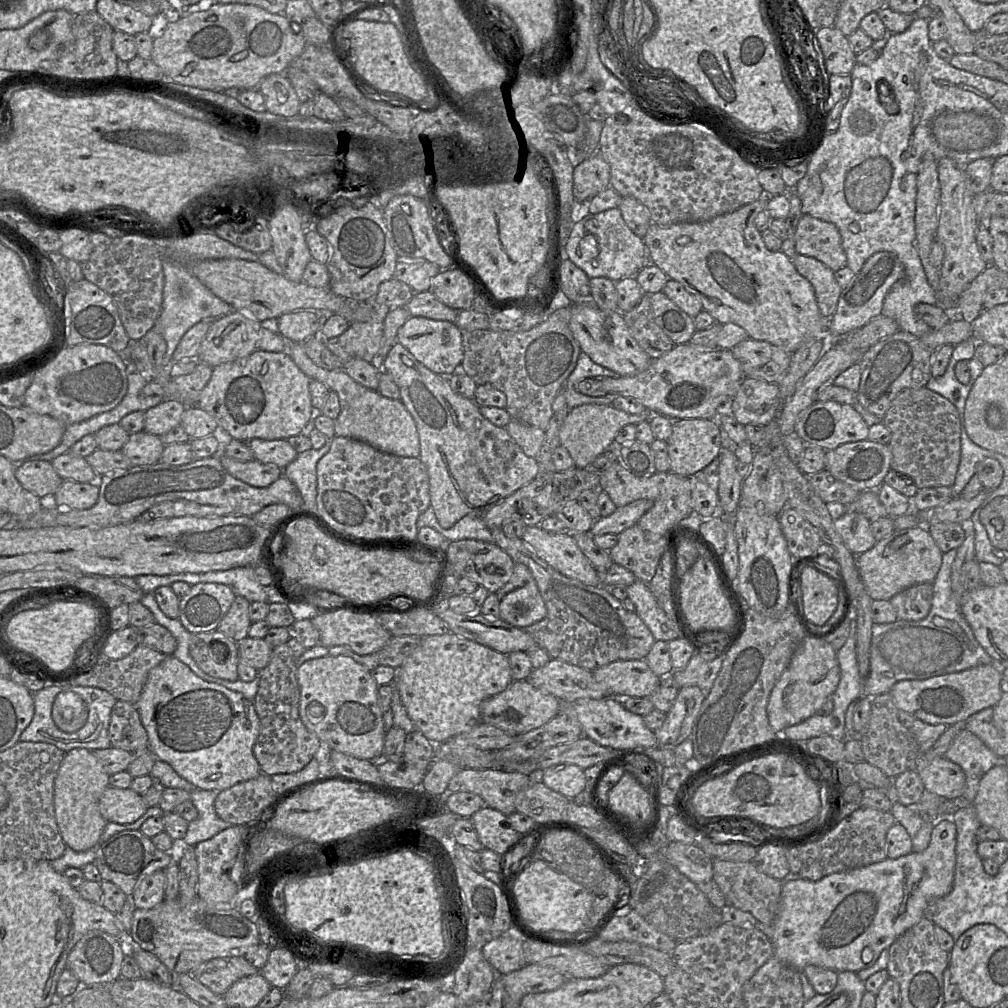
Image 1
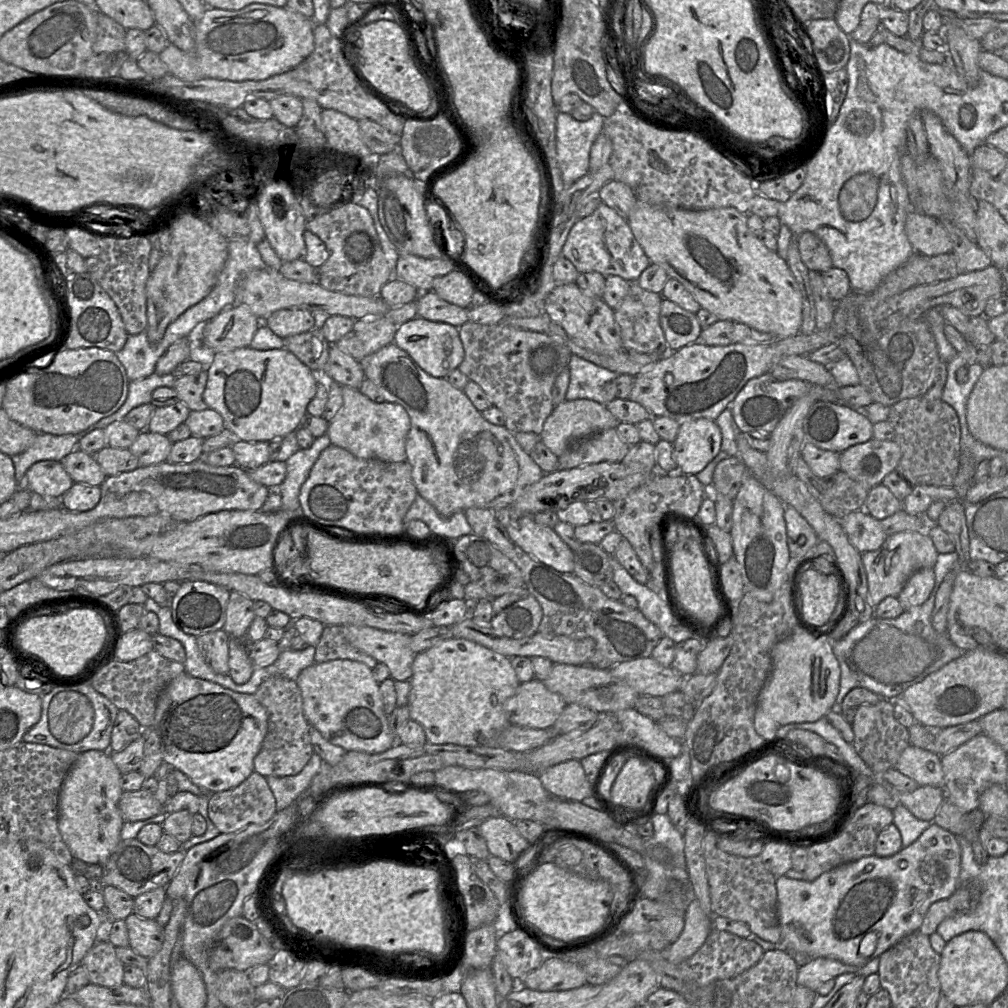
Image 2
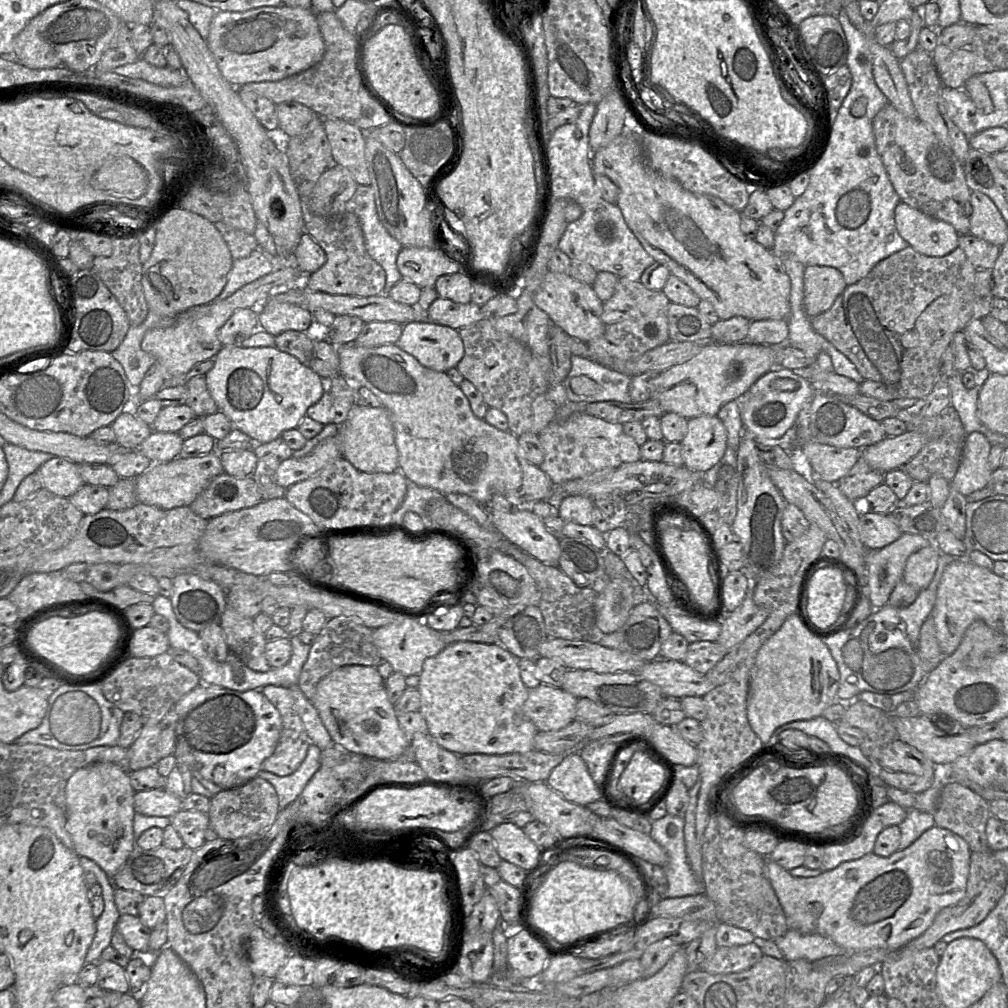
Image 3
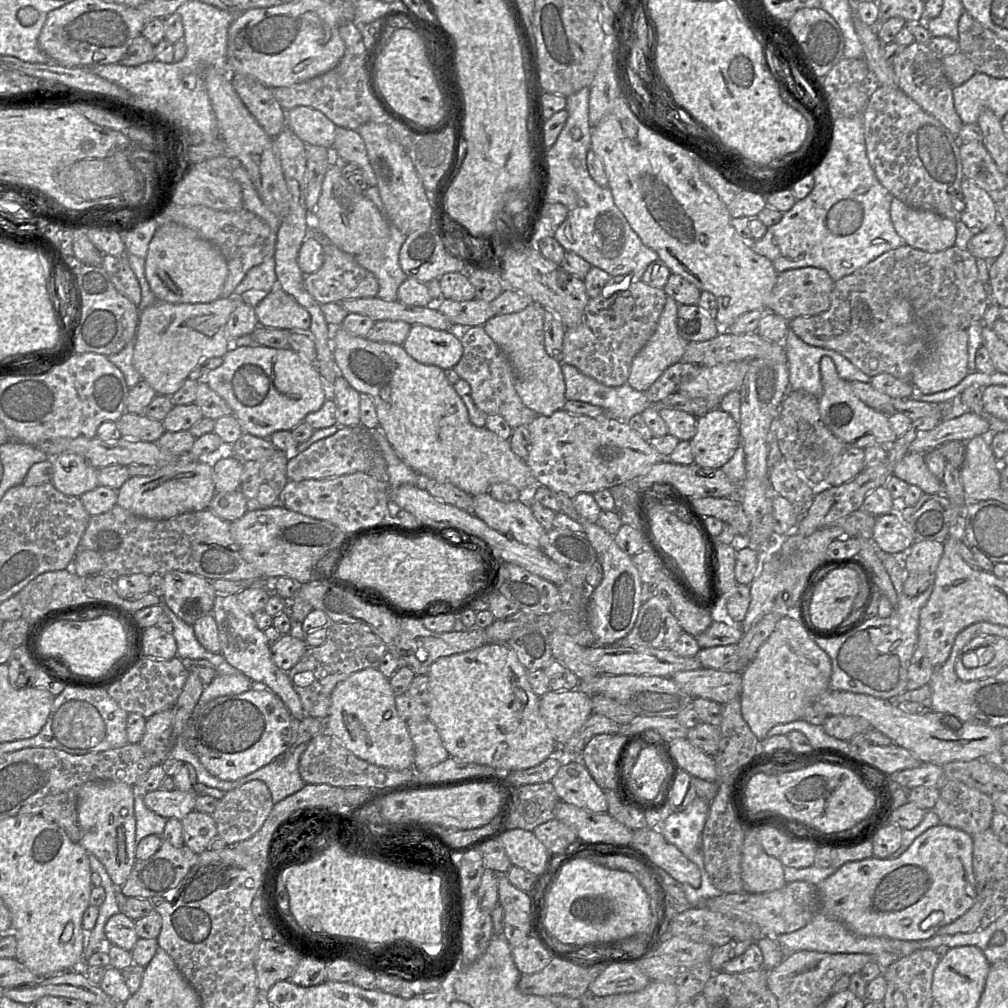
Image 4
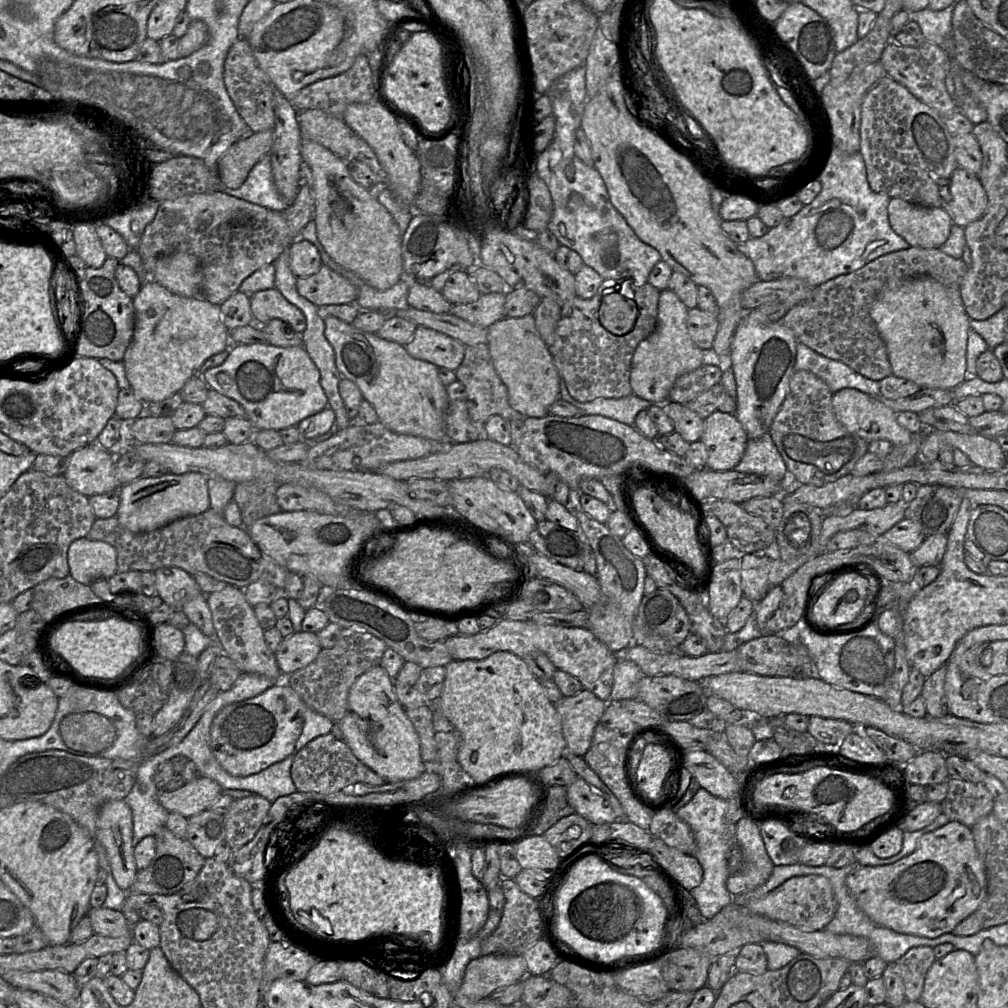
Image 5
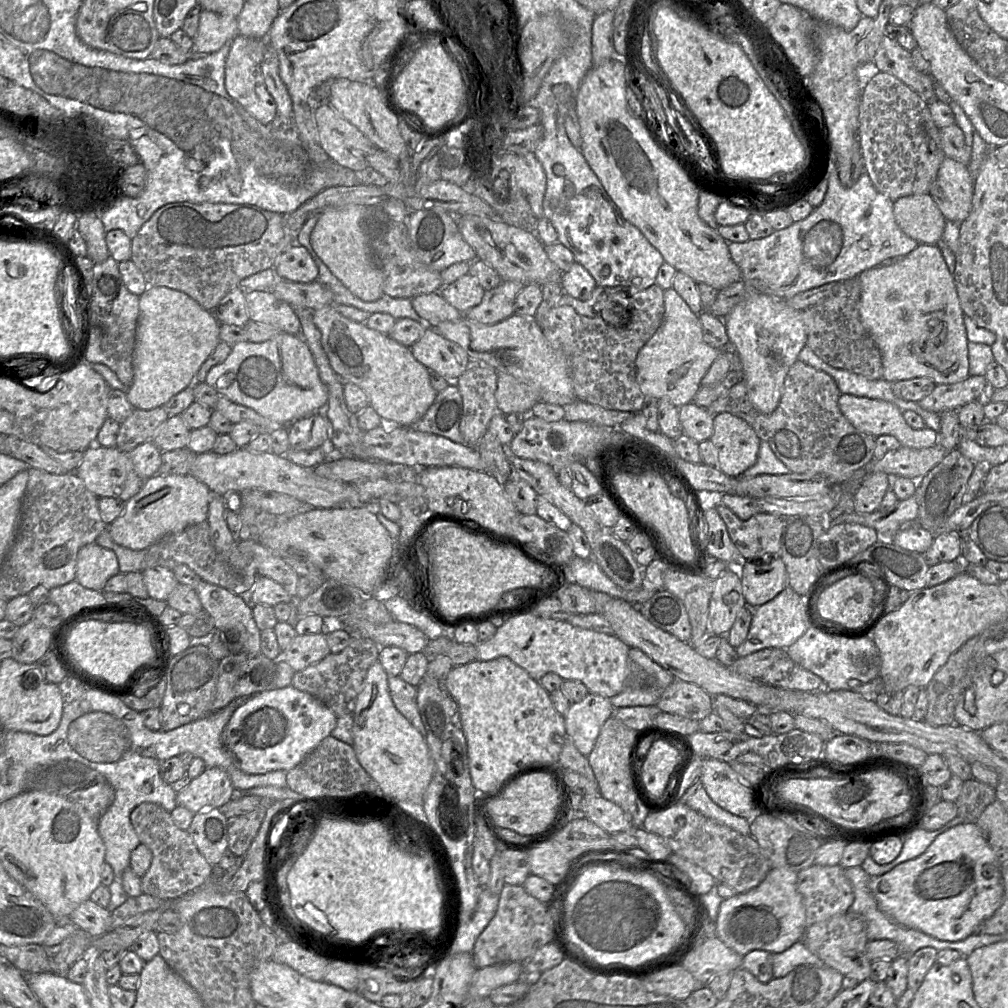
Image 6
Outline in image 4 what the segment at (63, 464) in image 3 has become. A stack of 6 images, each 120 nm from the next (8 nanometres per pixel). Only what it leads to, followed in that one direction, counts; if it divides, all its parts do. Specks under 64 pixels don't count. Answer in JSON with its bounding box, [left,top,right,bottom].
[51,453,99,498]

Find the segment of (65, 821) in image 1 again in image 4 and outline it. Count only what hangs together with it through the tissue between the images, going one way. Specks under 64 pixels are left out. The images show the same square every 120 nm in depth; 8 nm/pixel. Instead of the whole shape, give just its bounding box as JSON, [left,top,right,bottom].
[78,781,135,888]

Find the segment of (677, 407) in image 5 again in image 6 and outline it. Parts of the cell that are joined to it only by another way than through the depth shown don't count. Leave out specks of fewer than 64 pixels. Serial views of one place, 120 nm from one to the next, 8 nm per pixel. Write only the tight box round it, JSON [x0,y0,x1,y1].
[678,402,713,443]

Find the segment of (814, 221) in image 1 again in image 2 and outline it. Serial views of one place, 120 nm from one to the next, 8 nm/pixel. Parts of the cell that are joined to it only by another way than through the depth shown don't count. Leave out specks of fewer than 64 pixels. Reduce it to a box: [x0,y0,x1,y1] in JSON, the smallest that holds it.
[797,232,833,273]

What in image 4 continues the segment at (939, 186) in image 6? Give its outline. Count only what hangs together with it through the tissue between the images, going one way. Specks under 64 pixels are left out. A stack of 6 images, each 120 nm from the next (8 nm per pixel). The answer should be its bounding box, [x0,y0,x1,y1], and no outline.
[959,177,998,231]

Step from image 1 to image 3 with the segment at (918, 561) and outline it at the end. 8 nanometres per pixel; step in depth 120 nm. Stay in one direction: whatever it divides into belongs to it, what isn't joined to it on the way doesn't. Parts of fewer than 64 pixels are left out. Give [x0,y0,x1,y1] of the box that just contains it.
[865,533,931,609]

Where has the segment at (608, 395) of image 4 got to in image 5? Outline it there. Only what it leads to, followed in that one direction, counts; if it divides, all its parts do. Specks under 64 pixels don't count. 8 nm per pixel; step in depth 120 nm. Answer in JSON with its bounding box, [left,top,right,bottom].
[559,378,652,426]

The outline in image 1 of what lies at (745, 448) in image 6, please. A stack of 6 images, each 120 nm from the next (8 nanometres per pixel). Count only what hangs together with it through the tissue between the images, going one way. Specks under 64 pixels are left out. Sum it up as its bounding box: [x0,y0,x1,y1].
[667,419,721,476]

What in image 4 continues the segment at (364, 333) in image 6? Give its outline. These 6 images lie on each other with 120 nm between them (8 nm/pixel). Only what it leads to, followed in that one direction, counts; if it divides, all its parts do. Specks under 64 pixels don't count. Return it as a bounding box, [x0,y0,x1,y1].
[331,327,538,496]

